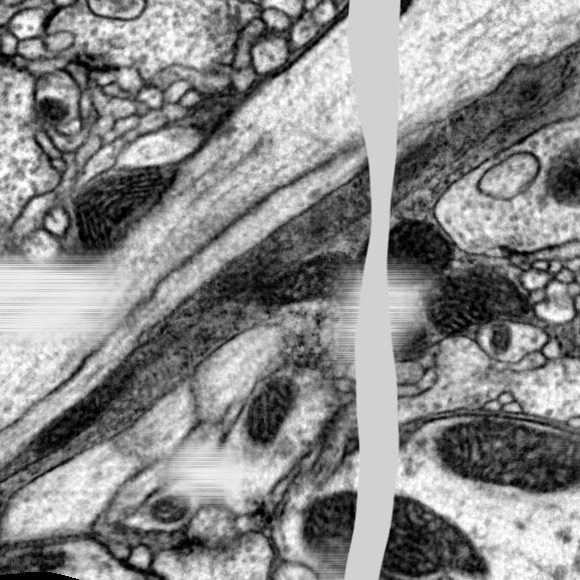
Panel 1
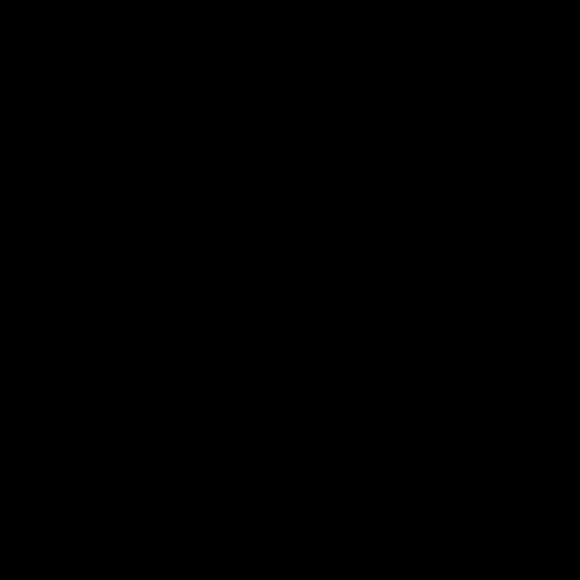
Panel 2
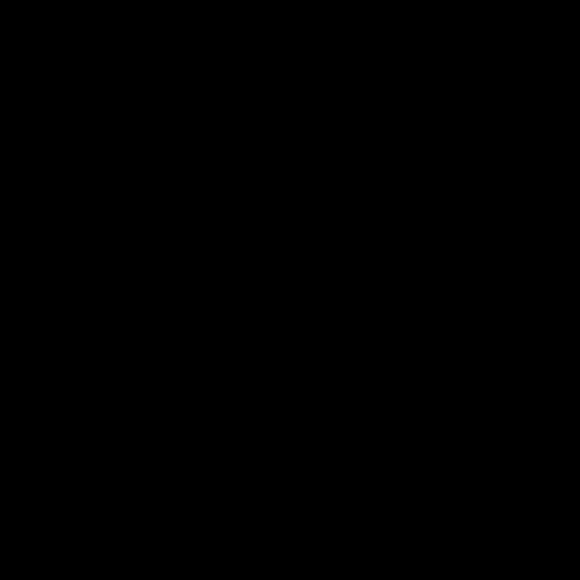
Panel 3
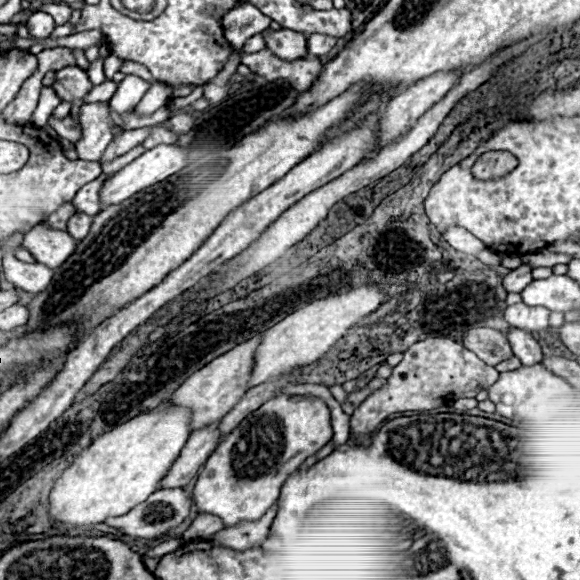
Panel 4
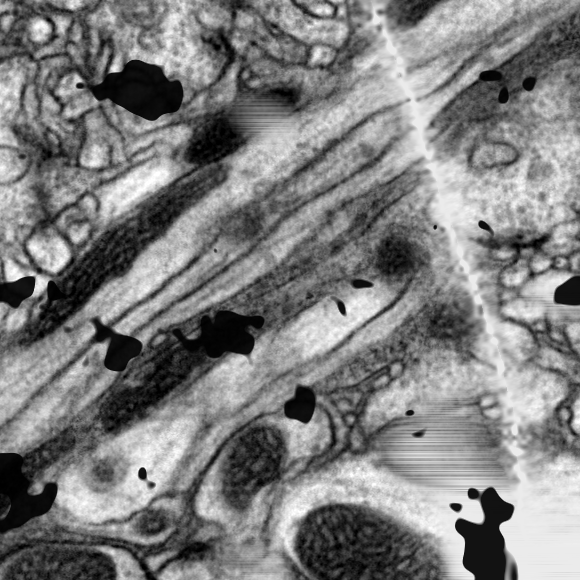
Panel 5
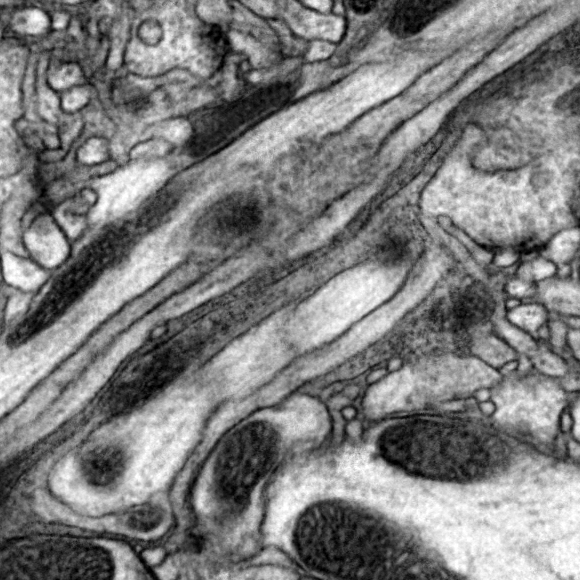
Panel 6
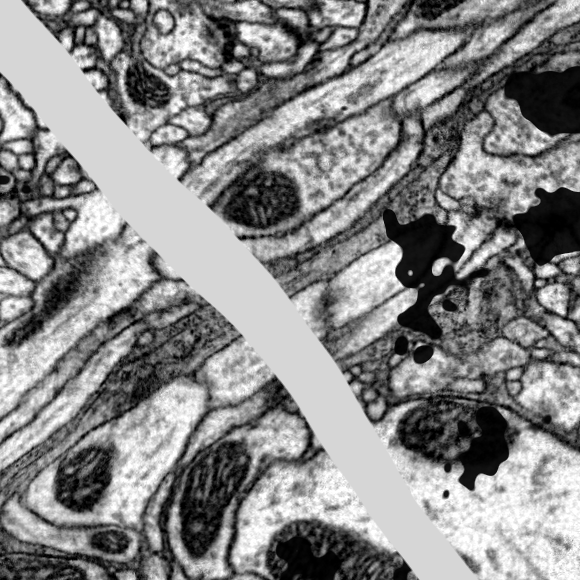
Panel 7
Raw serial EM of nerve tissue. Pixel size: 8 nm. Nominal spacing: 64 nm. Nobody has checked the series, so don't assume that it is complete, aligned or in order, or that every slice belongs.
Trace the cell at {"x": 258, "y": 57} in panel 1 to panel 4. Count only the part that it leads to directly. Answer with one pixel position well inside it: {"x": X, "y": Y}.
{"x": 288, "y": 46}

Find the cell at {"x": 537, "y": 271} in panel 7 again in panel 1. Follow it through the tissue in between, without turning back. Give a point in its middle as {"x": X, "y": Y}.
{"x": 534, "y": 279}

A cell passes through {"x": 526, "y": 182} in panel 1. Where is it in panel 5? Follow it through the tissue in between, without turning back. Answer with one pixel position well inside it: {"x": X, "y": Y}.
{"x": 486, "y": 154}

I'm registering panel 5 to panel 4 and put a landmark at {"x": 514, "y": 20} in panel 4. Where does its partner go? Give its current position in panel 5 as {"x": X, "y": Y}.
{"x": 512, "y": 13}

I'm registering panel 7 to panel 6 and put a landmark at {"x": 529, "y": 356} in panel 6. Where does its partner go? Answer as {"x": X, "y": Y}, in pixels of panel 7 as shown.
{"x": 557, "y": 334}

